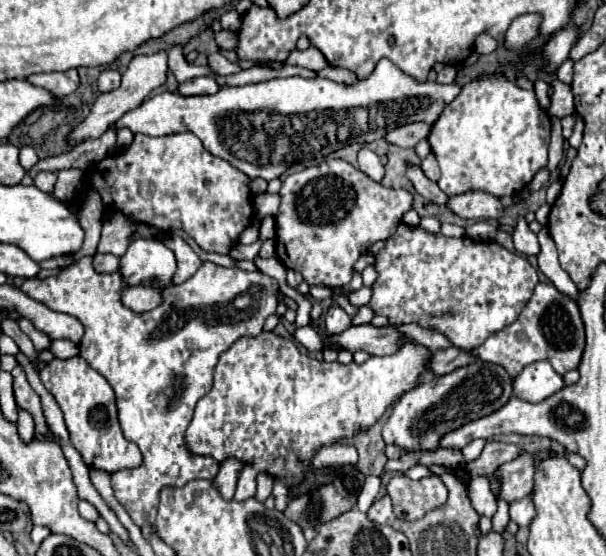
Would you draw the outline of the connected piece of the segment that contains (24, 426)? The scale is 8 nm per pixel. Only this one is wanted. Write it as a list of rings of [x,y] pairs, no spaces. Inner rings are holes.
[[[18,407],[18,433],[20,437],[28,443],[34,439],[34,421],[32,421],[32,415],[26,413],[24,409]]]

